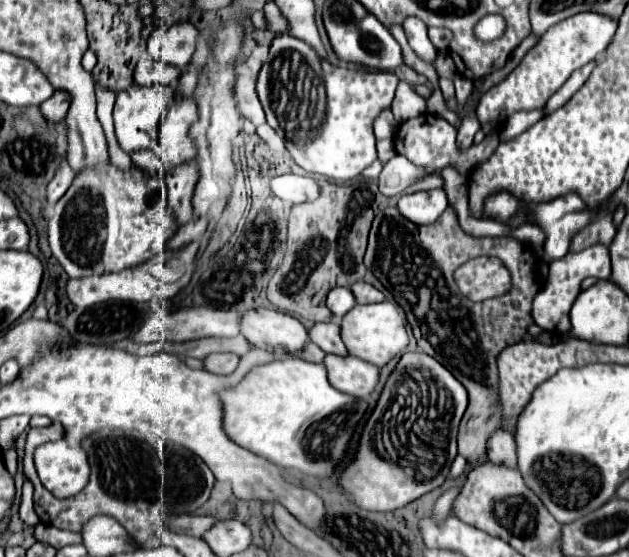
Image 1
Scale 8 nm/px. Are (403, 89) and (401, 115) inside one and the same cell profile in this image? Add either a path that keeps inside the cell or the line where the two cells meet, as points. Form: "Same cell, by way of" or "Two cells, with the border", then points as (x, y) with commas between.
Same cell, by way of (408, 102)

